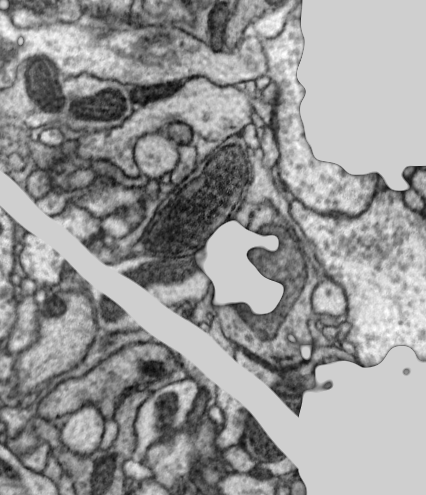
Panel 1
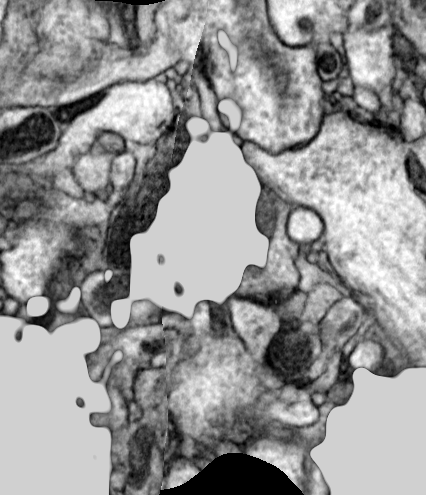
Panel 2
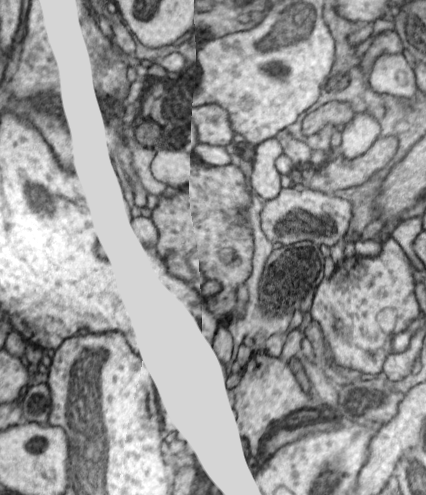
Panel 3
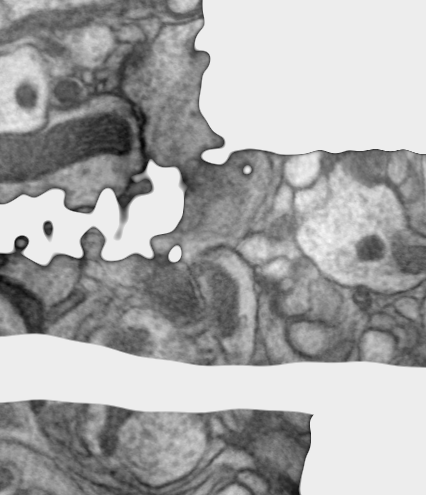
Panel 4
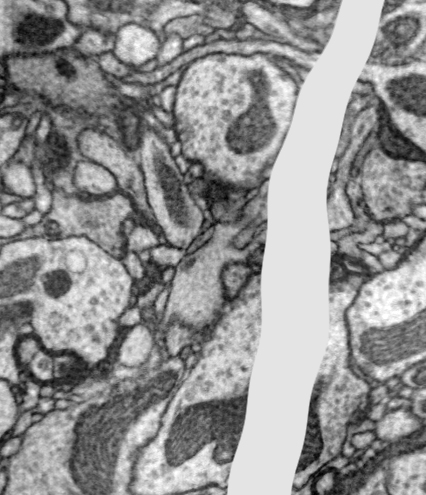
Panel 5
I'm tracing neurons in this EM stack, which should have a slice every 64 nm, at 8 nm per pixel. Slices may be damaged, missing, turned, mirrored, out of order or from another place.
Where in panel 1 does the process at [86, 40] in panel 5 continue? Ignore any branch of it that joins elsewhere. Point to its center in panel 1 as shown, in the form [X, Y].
[4, 365]

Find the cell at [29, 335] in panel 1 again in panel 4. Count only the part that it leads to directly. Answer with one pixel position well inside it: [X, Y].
[252, 479]

